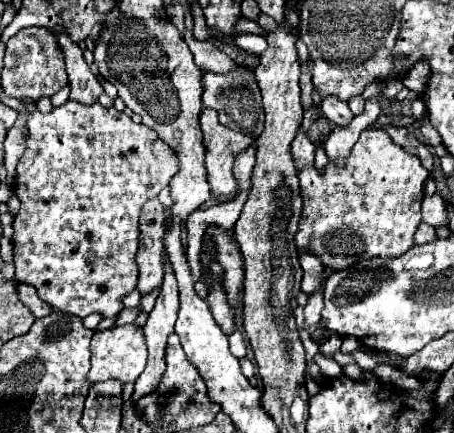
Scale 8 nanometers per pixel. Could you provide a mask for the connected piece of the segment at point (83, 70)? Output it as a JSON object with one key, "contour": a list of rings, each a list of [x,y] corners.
{"contour":[[[56,34],[58,48],[64,54],[66,60],[66,72],[68,72],[68,82],[70,82],[70,98],[82,102],[82,104],[94,104],[98,96],[104,92],[102,84],[98,78],[90,72],[88,64],[82,58],[82,50],[76,42],[72,42],[66,34]]]}

